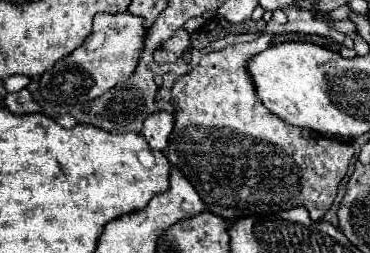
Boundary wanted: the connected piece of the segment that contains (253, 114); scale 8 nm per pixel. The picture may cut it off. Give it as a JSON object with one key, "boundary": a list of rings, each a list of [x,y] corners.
{"boundary":[[[266,33],[250,43],[228,45],[222,51],[212,51],[204,55],[188,75],[174,83],[174,129],[168,139],[166,157],[174,167],[180,167],[186,179],[196,187],[206,209],[228,221],[236,221],[252,213],[278,213],[292,209],[294,205],[304,205],[310,211],[310,217],[318,221],[330,209],[338,191],[338,183],[346,175],[350,159],[354,157],[354,149],[350,143],[328,139],[310,129],[288,125],[266,111],[262,103],[258,103],[254,85],[250,83],[244,67],[246,61],[258,51],[266,49],[270,41],[272,35]]]}

